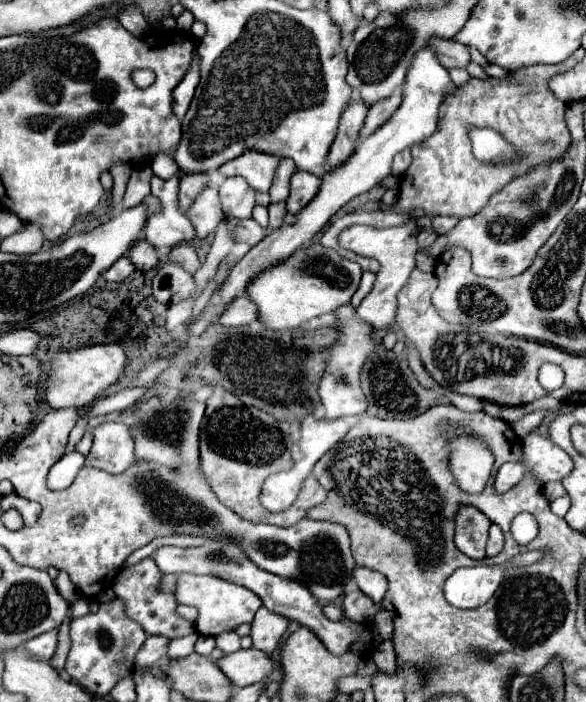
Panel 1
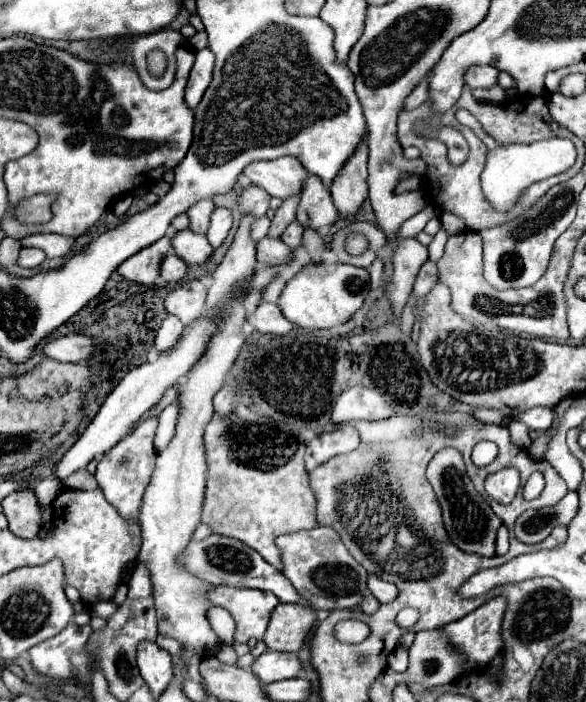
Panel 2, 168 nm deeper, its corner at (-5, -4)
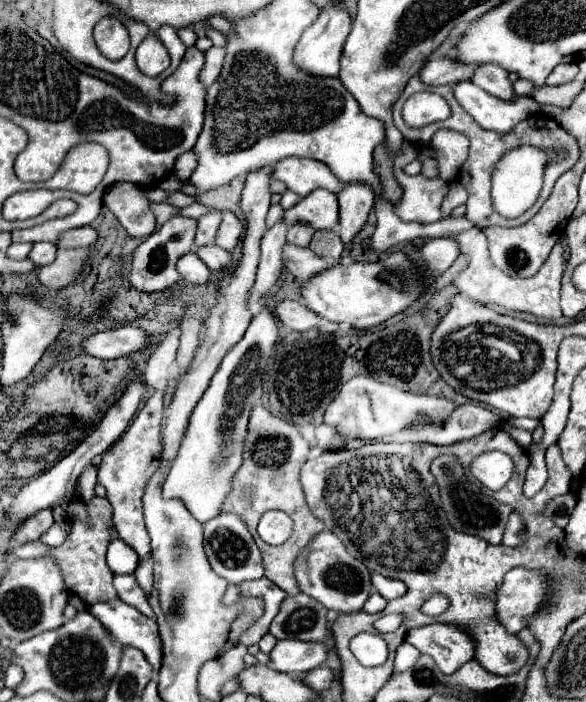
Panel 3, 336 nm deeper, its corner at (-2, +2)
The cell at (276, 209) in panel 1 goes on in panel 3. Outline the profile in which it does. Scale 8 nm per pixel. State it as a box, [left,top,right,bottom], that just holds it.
[288,224,314,246]

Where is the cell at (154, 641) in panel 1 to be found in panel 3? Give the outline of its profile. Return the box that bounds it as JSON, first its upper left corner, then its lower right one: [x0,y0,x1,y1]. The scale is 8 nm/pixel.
[88,598,162,672]

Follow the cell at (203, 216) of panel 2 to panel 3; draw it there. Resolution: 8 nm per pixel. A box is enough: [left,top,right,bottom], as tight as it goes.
[196,208,220,246]

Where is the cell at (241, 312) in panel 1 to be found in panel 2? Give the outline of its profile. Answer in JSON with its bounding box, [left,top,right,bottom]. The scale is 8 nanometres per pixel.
[247,302,297,336]

